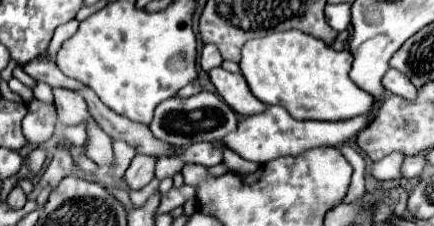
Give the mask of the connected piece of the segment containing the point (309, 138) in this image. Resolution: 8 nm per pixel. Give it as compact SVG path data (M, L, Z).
M270 106L262 114L254 114L238 122L236 132L228 134L224 138L224 144L246 160L252 160L256 164L266 164L280 156L298 156L312 148L344 144L346 140L354 138L360 130L364 130L370 124L370 118L372 118L372 110L362 116L354 116L354 118L340 120L340 122L318 122L318 120L300 122L292 118L284 106Z

